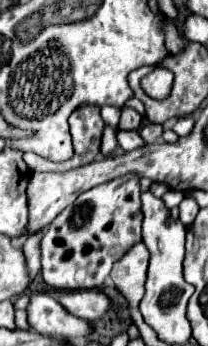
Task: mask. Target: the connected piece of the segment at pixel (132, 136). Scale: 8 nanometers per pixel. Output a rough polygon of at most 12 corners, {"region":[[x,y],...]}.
{"region":[[137,130],[119,131],[118,147],[131,151],[144,146]]}

